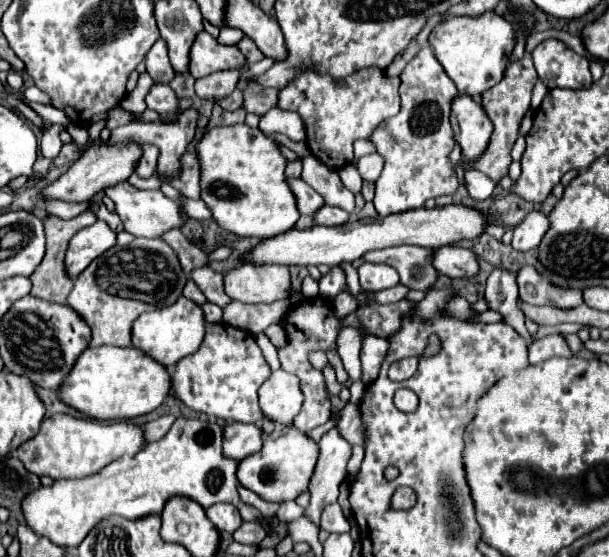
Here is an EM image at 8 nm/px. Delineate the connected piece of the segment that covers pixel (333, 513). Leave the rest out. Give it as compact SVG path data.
M330 504L322 510L320 528L326 532L348 532L350 530L350 524L348 524L340 504Z

